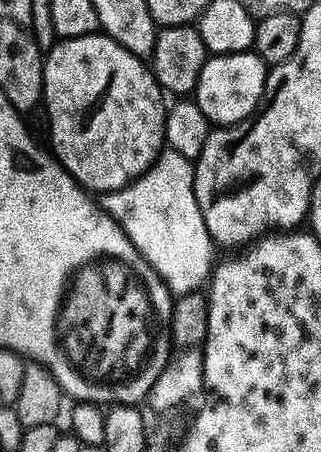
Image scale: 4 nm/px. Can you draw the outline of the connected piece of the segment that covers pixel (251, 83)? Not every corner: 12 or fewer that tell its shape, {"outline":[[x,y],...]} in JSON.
{"outline":[[211,55],[193,102],[213,125],[259,108],[268,64]]}

